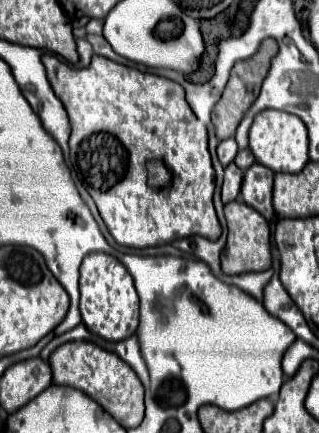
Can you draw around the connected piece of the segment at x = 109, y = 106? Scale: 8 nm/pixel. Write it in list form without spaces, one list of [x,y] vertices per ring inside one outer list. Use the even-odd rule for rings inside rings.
[[[43,54],[41,62],[45,66],[55,96],[63,102],[69,114],[69,158],[77,166],[79,178],[95,200],[97,210],[115,242],[129,248],[149,248],[169,244],[191,234],[205,236],[207,240],[217,240],[221,234],[221,226],[213,208],[215,170],[211,164],[211,154],[207,150],[207,128],[187,106],[185,90],[181,88],[181,84],[163,76],[127,68],[97,54],[95,58],[91,58],[91,66],[81,70],[67,66],[53,54]],[[155,158],[169,164],[169,168],[173,168],[175,172],[173,188],[167,192],[159,192],[157,188],[149,188],[147,184],[145,162]]]

